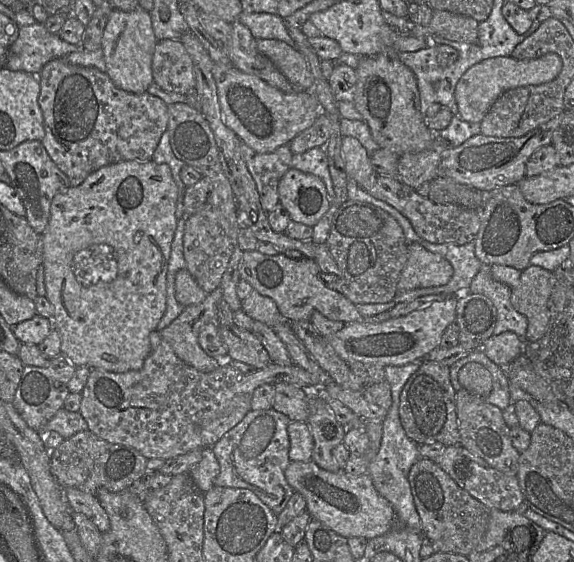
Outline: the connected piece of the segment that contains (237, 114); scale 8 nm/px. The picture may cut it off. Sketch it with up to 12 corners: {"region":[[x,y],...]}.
{"region":[[213,64],[223,123],[255,152],[289,145],[321,105]]}

